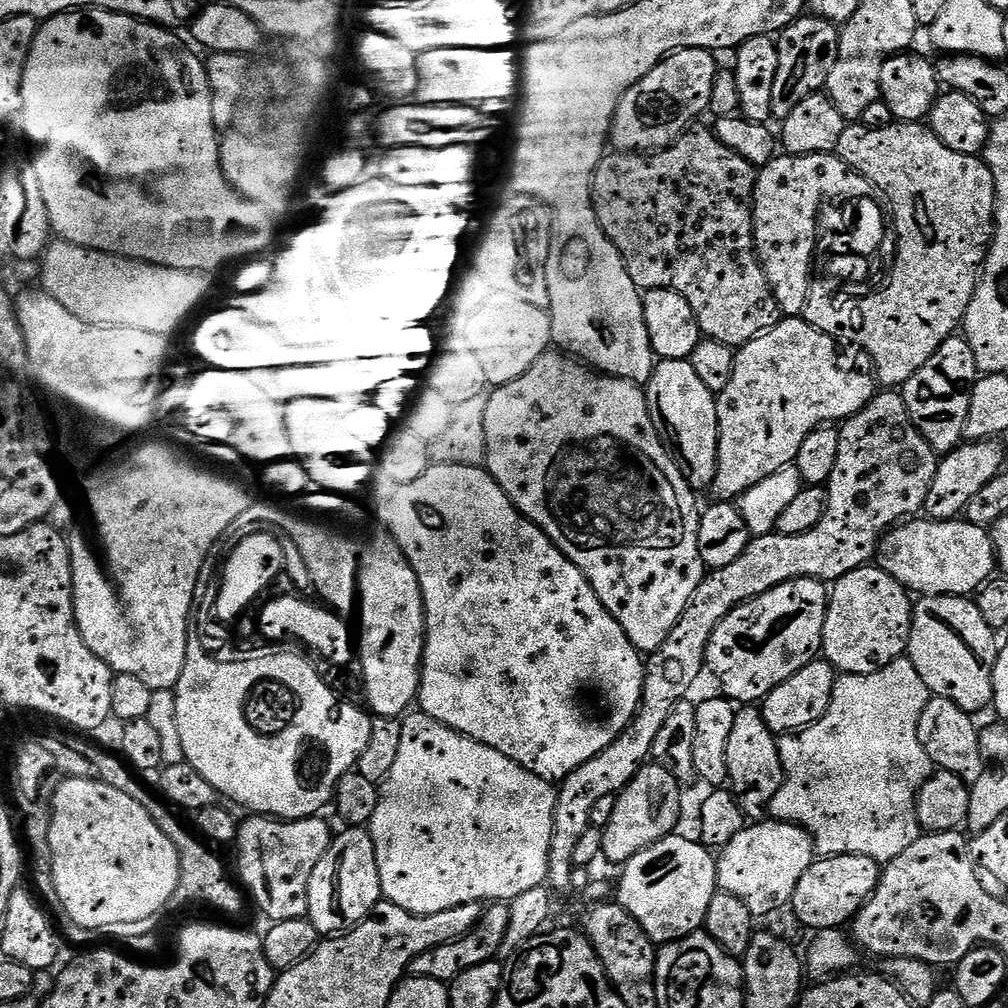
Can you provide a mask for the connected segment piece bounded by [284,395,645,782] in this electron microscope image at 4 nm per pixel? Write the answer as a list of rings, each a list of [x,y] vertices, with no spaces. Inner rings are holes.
[[[293,395],[290,400],[292,401],[284,404],[284,417],[286,430],[290,434],[292,456],[304,463],[317,489],[335,492],[345,498],[365,496],[372,503],[374,516],[376,511],[377,518],[388,527],[385,528],[387,535],[395,540],[418,578],[424,599],[424,662],[420,665],[419,711],[498,750],[498,754],[506,754],[506,758],[518,762],[518,766],[530,770],[530,774],[538,774],[538,778],[543,780],[565,780],[571,772],[578,770],[578,766],[582,766],[582,762],[590,762],[590,758],[602,754],[602,750],[614,743],[622,730],[626,730],[626,726],[630,726],[630,722],[636,717],[642,698],[645,661],[630,638],[626,638],[622,626],[618,626],[606,606],[602,606],[598,594],[594,594],[582,570],[578,570],[578,566],[574,566],[574,562],[570,562],[570,558],[566,558],[562,550],[558,550],[556,543],[534,521],[526,519],[513,506],[502,486],[498,486],[496,479],[483,467],[433,462],[426,474],[422,474],[422,478],[414,482],[398,482],[395,478],[390,478],[386,470],[382,470],[377,453],[370,446],[360,443],[356,436],[352,436],[346,423],[346,411],[337,401],[299,395]]]

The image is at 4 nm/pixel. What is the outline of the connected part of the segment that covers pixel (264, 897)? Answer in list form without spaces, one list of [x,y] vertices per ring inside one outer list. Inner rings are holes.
[[[252,814],[248,821],[241,823],[236,830],[234,849],[236,848],[236,864],[240,867],[239,879],[244,879],[243,887],[256,899],[256,904],[269,916],[269,921],[289,920],[290,918],[305,918],[308,915],[310,894],[310,874],[314,874],[314,866],[322,862],[322,854],[330,850],[334,839],[334,831],[323,820],[323,815],[307,816],[301,820],[278,820],[263,814]]]

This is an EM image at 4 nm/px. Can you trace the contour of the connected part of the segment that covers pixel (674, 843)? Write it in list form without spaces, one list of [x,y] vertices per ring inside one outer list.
[[[673,834],[654,842],[646,850],[634,854],[622,866],[624,872],[620,876],[620,885],[614,888],[614,896],[621,908],[626,909],[646,930],[646,934],[652,939],[653,944],[663,946],[681,940],[694,932],[701,931],[706,918],[706,910],[710,910],[710,898],[718,890],[716,882],[716,856],[700,843],[699,839],[687,840],[681,834]]]

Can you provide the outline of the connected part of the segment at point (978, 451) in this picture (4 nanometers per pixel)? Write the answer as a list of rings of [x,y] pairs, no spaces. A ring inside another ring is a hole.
[[[973,440],[961,443],[959,448],[947,453],[937,463],[934,482],[930,482],[930,494],[926,494],[923,515],[929,520],[954,520],[968,507],[970,498],[999,476],[1004,464],[1004,448],[996,440]]]

